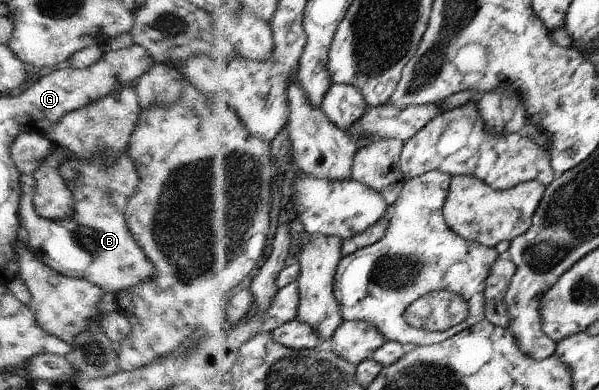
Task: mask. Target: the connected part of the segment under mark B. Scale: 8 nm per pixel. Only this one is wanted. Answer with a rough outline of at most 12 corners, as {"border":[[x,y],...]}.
{"border":[[118,158],[60,164],[66,220],[40,217],[21,175],[25,245],[56,272],[117,293],[156,276],[125,210],[140,184]]}

